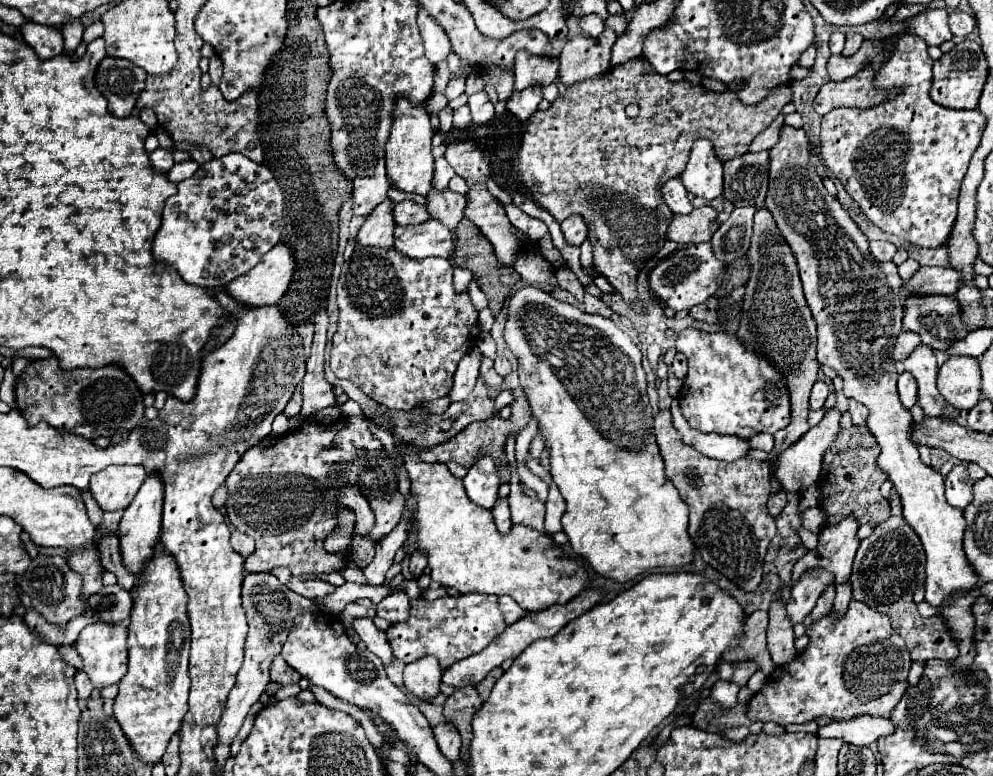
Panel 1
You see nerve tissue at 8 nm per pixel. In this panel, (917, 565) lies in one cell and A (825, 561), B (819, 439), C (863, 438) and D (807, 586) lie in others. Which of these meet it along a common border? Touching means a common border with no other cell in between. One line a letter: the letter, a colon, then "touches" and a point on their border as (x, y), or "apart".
A: touches (853, 561)
B: apart
C: touches (882, 521)
D: apart

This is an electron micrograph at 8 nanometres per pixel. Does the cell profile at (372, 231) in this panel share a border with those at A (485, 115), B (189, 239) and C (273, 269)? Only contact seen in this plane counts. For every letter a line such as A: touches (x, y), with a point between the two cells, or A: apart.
A: apart
B: apart
C: apart

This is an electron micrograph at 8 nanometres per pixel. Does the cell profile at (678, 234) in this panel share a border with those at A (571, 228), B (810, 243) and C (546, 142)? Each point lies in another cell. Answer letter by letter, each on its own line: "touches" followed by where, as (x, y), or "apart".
A: apart
B: apart
C: touches (667, 227)

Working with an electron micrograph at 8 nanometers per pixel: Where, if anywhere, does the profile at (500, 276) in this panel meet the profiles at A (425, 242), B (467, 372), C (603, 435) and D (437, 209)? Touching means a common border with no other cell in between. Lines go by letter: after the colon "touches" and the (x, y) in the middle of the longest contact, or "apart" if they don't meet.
A: touches (453, 248)
B: apart
C: touches (508, 296)
D: touches (456, 226)

